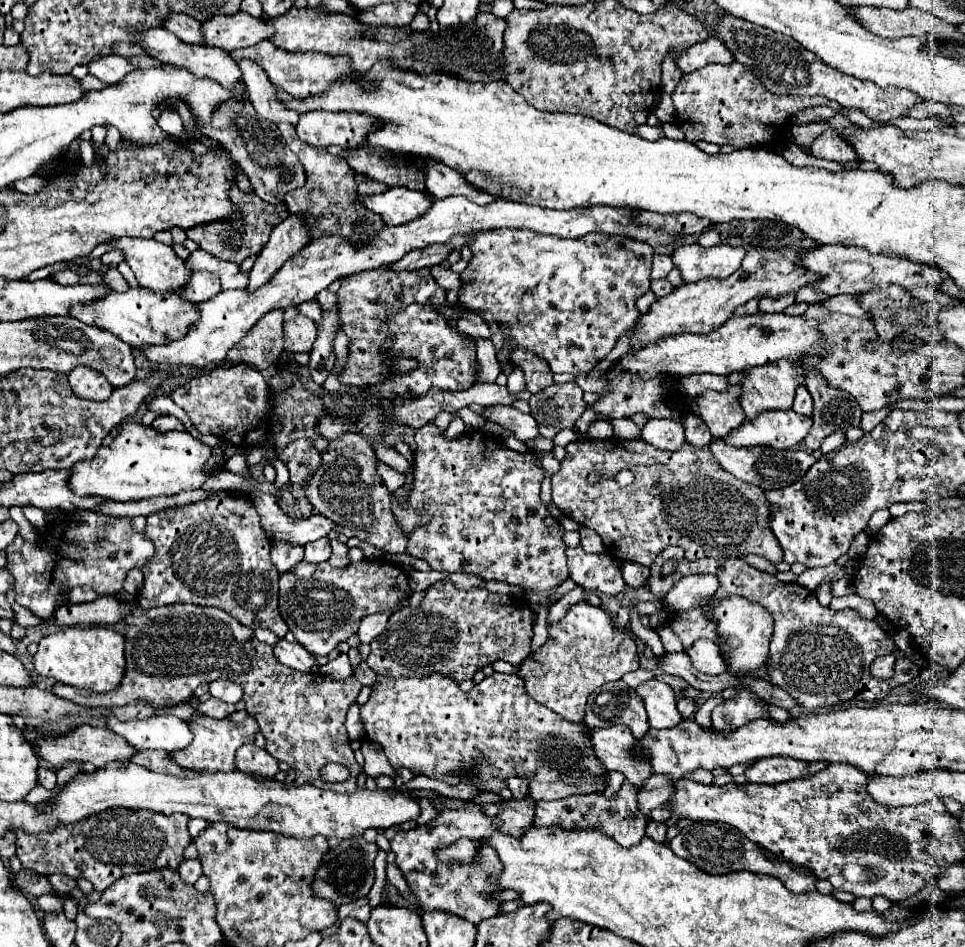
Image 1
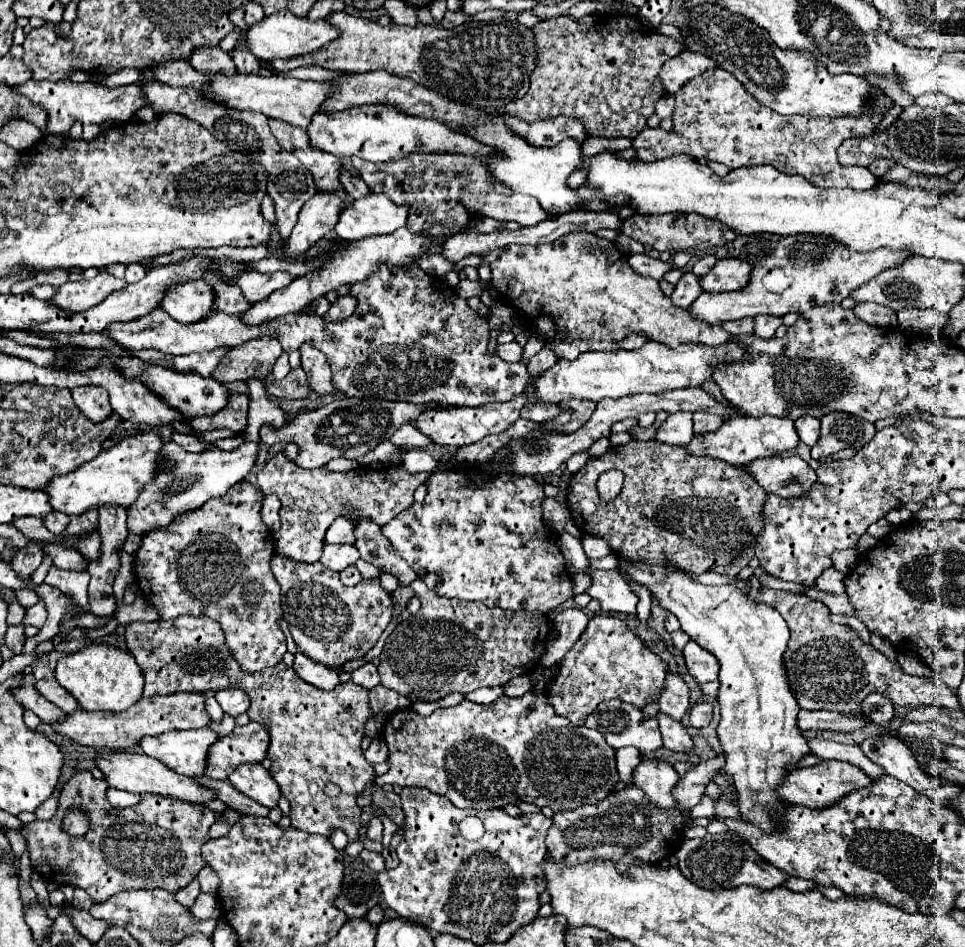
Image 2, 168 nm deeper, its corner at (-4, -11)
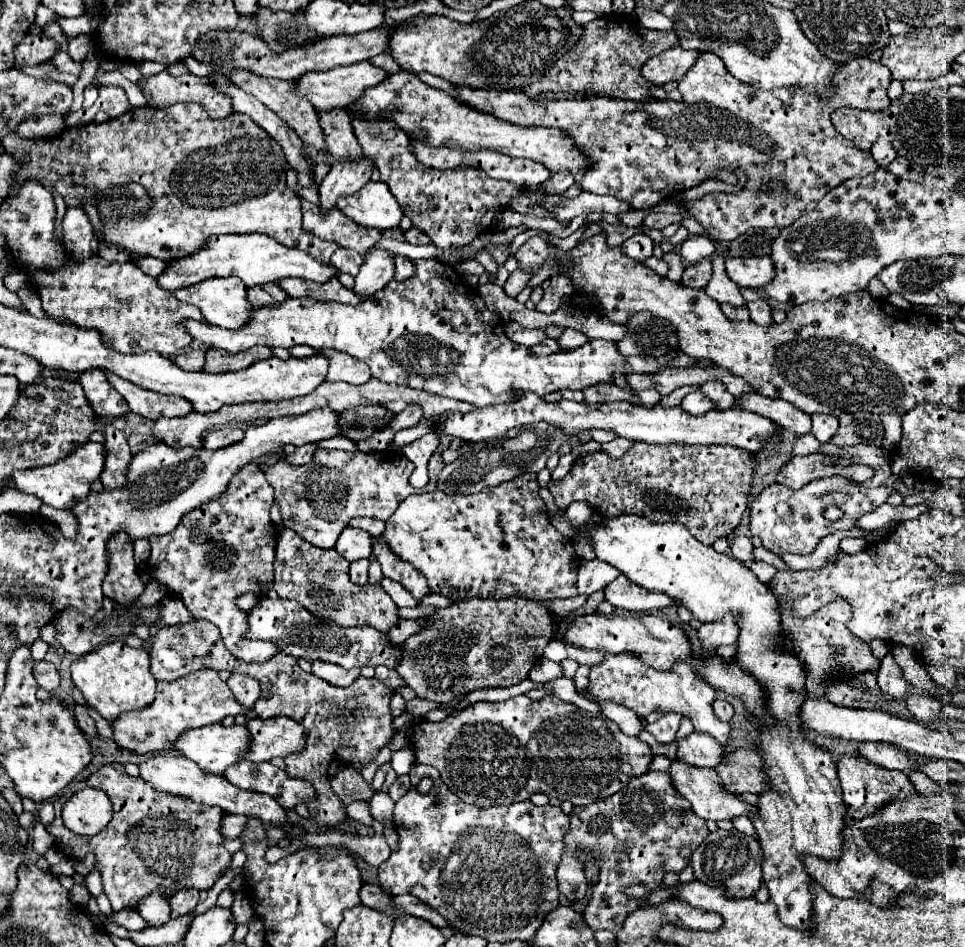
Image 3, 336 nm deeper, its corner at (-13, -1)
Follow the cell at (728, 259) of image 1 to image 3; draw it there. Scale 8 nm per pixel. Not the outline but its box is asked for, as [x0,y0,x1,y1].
[726,257,774,287]

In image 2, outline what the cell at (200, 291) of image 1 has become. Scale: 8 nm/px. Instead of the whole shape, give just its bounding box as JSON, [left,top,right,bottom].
[205,277,251,313]

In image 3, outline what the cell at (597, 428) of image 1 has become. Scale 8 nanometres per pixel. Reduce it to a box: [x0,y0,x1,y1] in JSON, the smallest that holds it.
[637,389,661,408]

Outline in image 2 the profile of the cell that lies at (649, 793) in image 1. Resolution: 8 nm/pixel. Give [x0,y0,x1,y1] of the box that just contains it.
[673,755,725,809]

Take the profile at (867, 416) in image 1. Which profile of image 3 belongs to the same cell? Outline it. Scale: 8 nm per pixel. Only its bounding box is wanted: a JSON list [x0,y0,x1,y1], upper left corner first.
[789,433,822,460]

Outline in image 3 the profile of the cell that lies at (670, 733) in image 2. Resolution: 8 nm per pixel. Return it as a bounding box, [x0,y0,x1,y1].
[676,731,724,769]

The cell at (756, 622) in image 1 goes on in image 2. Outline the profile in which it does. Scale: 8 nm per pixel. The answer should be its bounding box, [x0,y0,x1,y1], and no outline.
[617,557,809,833]

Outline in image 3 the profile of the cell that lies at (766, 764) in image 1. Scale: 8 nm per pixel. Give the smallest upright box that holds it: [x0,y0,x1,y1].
[838,755,914,825]

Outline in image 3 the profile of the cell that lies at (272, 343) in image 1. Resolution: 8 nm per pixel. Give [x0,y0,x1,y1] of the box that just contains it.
[204,347,272,373]

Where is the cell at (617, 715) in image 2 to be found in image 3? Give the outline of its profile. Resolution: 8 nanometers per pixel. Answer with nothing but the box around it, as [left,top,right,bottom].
[646,713,682,743]

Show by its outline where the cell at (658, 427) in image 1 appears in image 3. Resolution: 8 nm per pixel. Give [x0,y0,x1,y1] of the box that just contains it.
[680,391,714,417]

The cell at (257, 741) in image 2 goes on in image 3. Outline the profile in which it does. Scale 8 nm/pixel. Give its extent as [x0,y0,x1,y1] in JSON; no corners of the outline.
[242,717,304,761]

